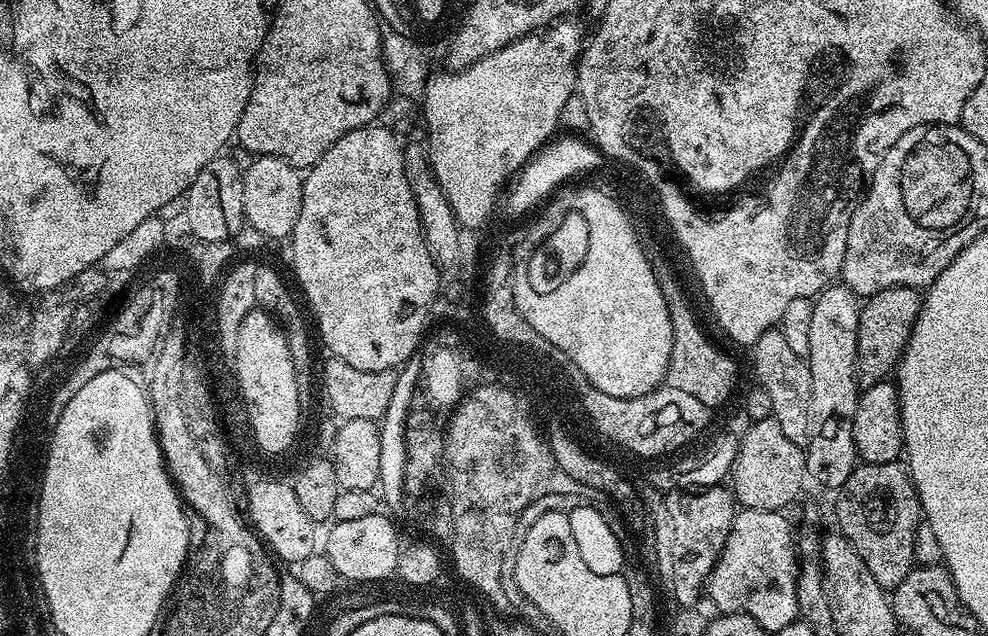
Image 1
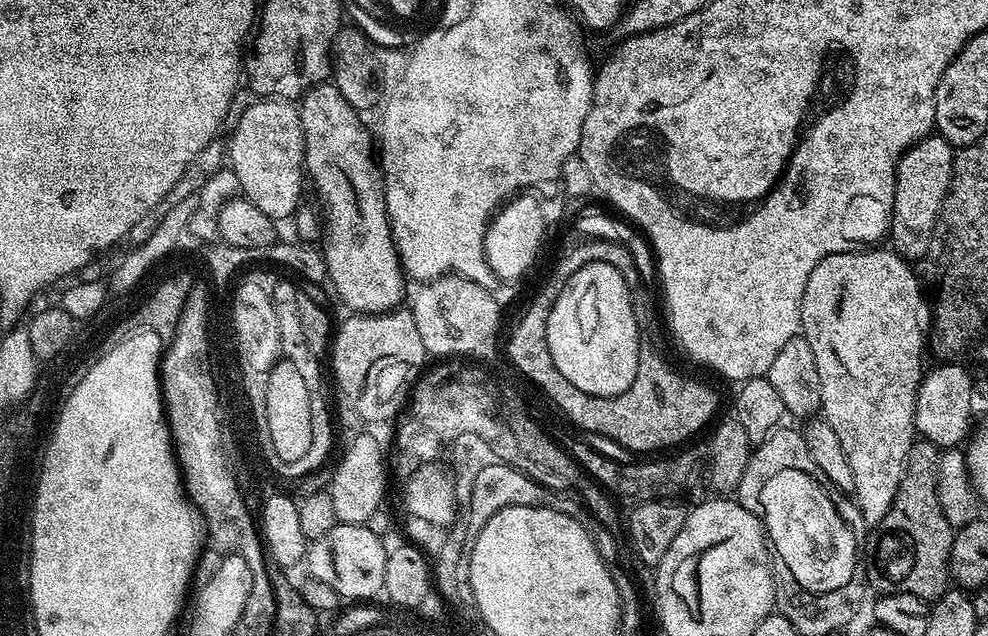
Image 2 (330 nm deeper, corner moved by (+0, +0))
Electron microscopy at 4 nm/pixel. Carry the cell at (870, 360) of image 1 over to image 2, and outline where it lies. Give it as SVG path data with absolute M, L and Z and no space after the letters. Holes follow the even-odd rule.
M929 134L911 148L907 148L896 163L890 248L909 262L917 262L916 260L932 252L932 231L936 229L936 217L940 215L940 207L948 197L953 159L953 145L939 134Z

